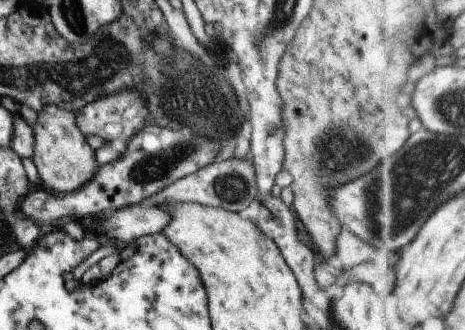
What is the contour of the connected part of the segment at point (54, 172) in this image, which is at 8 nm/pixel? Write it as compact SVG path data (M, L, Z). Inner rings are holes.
M44 104L32 125L32 162L38 172L43 188L55 194L63 194L84 185L99 166L94 159L93 150L76 127L75 113L55 104Z

